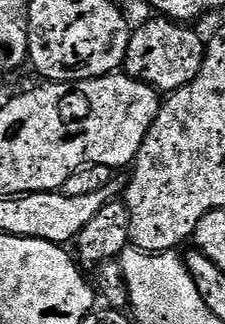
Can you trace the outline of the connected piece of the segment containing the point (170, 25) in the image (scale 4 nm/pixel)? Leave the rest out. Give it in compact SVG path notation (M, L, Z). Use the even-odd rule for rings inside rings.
M153 18L149 20L141 29L134 31L129 38L129 49L125 55L123 65L124 71L132 76L134 80L141 80L145 84L160 90L165 94L173 94L190 84L197 77L199 70L205 61L206 41L201 41L201 36L196 32L196 27L185 22L178 22L168 18Z

